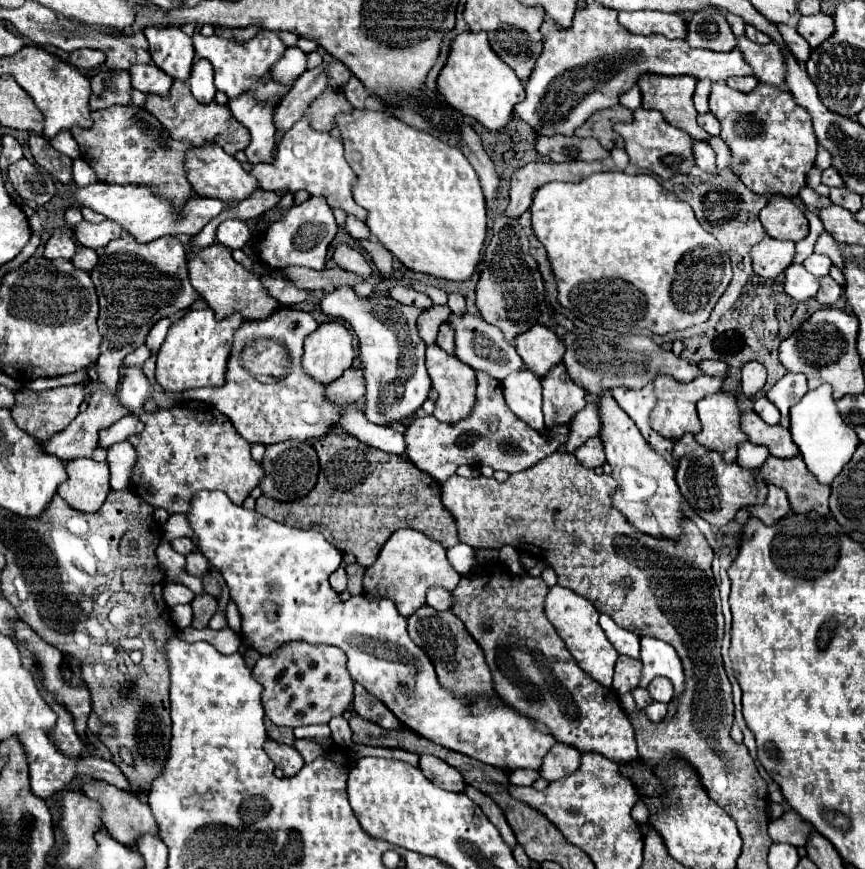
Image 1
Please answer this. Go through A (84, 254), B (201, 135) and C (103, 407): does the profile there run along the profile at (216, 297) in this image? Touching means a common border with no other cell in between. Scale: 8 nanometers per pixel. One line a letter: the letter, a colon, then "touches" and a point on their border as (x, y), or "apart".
A: apart
B: apart
C: apart

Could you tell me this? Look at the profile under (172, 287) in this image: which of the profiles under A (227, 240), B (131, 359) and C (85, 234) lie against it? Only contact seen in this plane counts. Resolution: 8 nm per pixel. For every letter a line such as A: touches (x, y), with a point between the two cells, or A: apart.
A: apart
B: touches (131, 352)
C: touches (113, 239)

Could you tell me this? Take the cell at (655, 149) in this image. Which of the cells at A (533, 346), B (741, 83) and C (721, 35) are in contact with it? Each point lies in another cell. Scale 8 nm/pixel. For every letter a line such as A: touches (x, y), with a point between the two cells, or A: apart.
A: apart
B: apart
C: apart

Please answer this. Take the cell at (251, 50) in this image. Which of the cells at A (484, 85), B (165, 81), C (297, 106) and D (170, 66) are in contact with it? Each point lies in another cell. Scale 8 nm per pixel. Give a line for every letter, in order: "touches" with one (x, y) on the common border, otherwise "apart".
A: apart
B: apart
C: touches (285, 94)
D: touches (193, 43)

